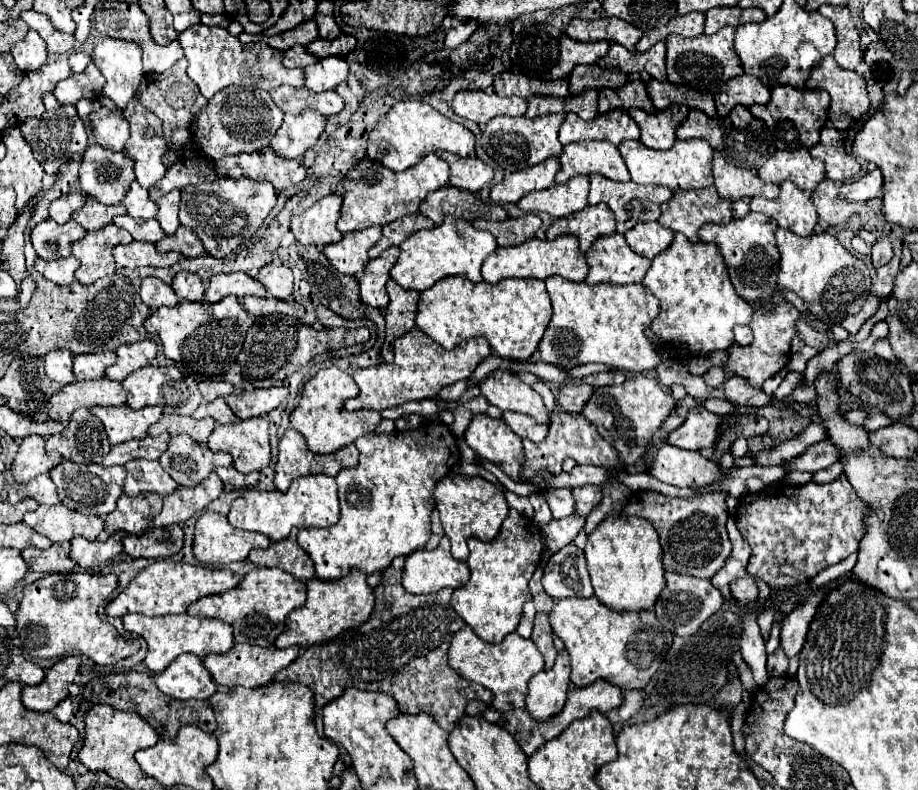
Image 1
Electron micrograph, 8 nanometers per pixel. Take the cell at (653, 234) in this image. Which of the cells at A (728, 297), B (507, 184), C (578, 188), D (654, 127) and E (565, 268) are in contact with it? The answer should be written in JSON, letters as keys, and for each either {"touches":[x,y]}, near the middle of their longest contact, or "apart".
{"A":{"touches":[665,248]},"B":"apart","C":"apart","D":"apart","E":"apart"}

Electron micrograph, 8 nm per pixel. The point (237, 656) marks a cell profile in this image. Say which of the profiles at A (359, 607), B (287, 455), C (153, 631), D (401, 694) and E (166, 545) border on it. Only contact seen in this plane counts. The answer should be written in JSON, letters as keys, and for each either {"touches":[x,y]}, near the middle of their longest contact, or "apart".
{"A":{"touches":[287,646]},"B":"apart","C":{"touches":[219,652]},"D":{"touches":[287,665]},"E":"apart"}

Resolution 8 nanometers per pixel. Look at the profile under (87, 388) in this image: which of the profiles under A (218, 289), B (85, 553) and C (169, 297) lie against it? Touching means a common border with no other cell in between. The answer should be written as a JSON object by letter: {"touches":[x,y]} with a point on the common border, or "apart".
{"A":"apart","B":"apart","C":"apart"}

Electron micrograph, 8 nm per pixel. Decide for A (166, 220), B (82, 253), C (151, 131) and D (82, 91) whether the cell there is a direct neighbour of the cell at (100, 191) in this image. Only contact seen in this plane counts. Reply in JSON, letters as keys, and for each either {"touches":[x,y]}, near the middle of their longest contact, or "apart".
{"A":"apart","B":"apart","C":{"touches":[133,163]},"D":"apart"}

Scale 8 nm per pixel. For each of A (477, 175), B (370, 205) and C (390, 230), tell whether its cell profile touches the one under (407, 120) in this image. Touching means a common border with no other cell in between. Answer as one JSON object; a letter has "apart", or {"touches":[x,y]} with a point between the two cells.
{"A":{"touches":[454,153]},"B":{"touches":[392,169]},"C":"apart"}

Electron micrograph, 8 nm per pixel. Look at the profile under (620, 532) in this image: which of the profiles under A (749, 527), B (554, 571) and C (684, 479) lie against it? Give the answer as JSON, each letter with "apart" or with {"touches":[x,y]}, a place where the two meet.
{"A":"apart","B":{"touches":[588,572]},"C":"apart"}

